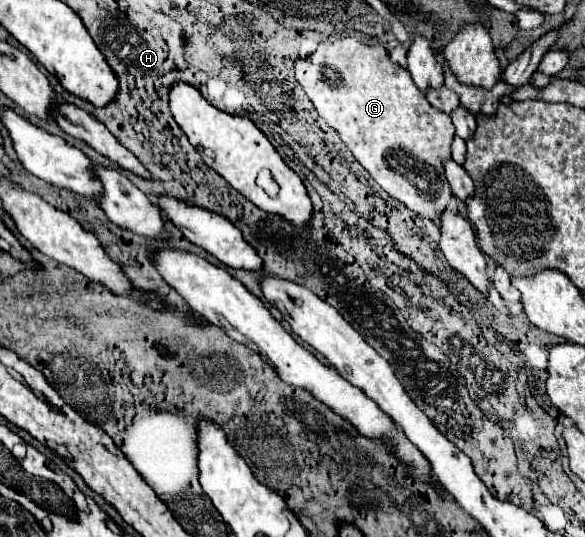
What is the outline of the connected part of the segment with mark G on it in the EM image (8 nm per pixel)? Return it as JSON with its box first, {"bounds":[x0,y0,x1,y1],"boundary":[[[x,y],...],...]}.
{"bounds":[294,36,454,222],"boundary":[[[344,36],[338,40],[324,40],[318,44],[316,52],[294,62],[296,80],[302,84],[306,94],[312,98],[318,114],[340,134],[344,144],[352,150],[354,158],[364,166],[364,170],[394,198],[404,206],[418,212],[422,218],[438,222],[438,216],[452,200],[450,184],[444,176],[442,160],[450,158],[450,144],[454,138],[454,124],[450,114],[434,110],[418,86],[412,82],[410,72],[394,64],[388,52],[380,44],[364,44],[356,36]]]}

